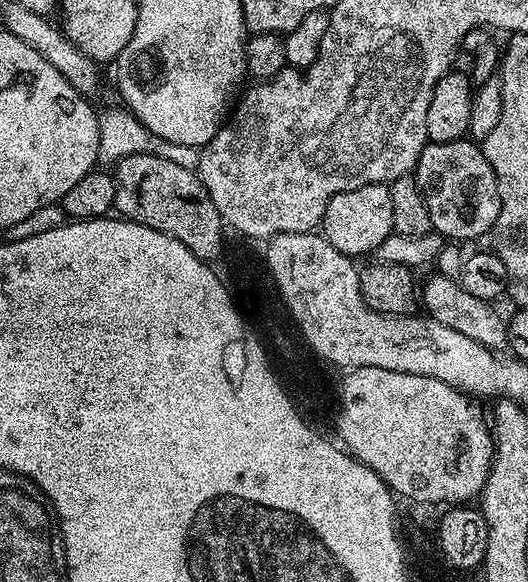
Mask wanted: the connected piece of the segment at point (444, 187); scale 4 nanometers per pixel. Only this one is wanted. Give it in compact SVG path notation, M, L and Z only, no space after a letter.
M473 139L428 142L412 175L428 206L431 229L447 241L478 240L490 227L498 224L502 203L496 174Z

